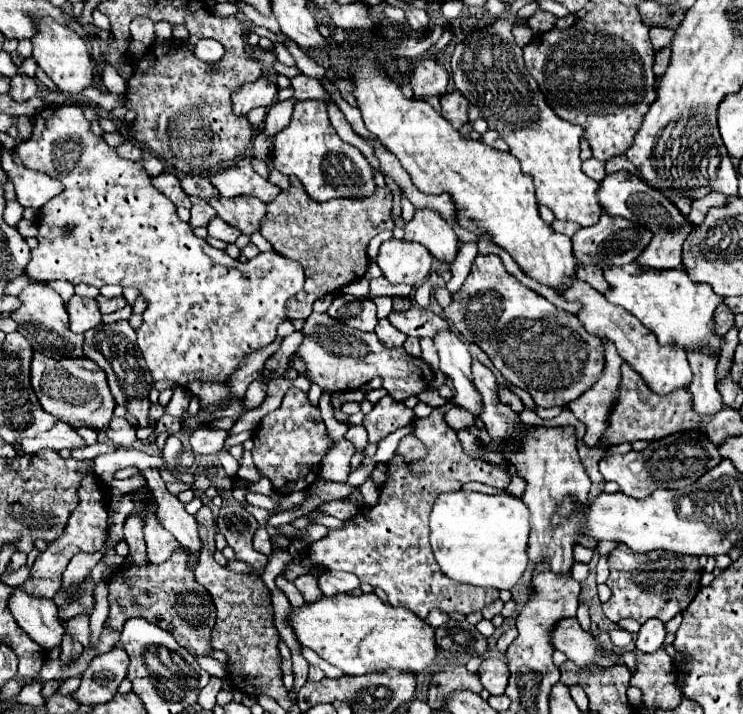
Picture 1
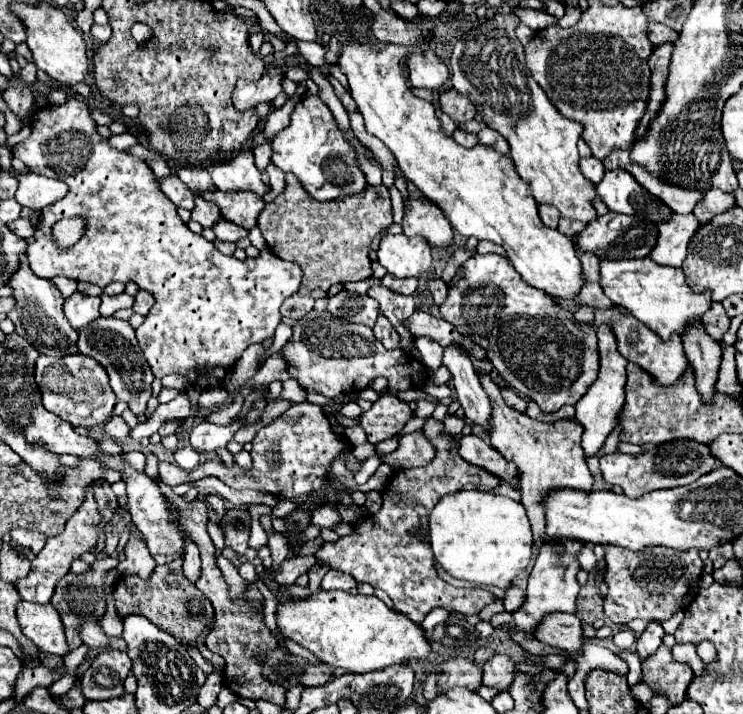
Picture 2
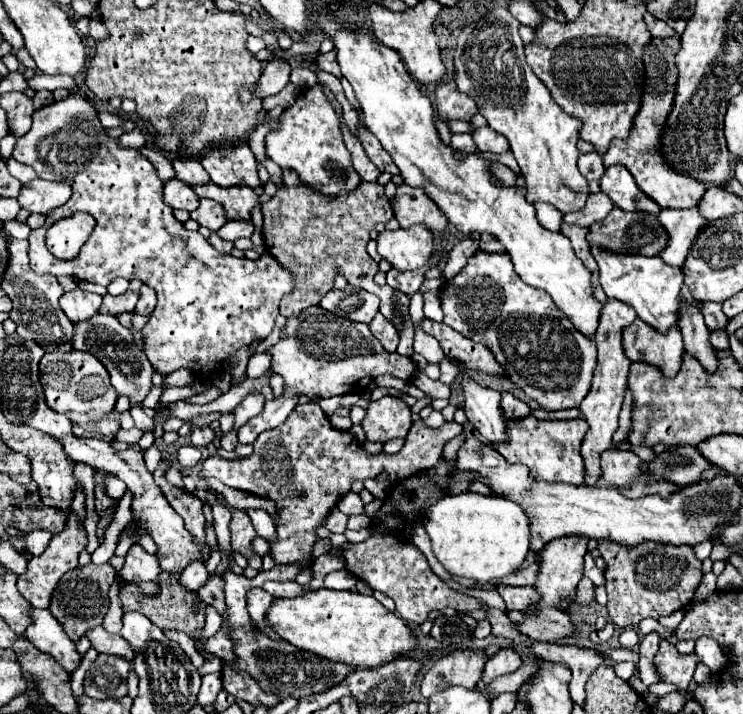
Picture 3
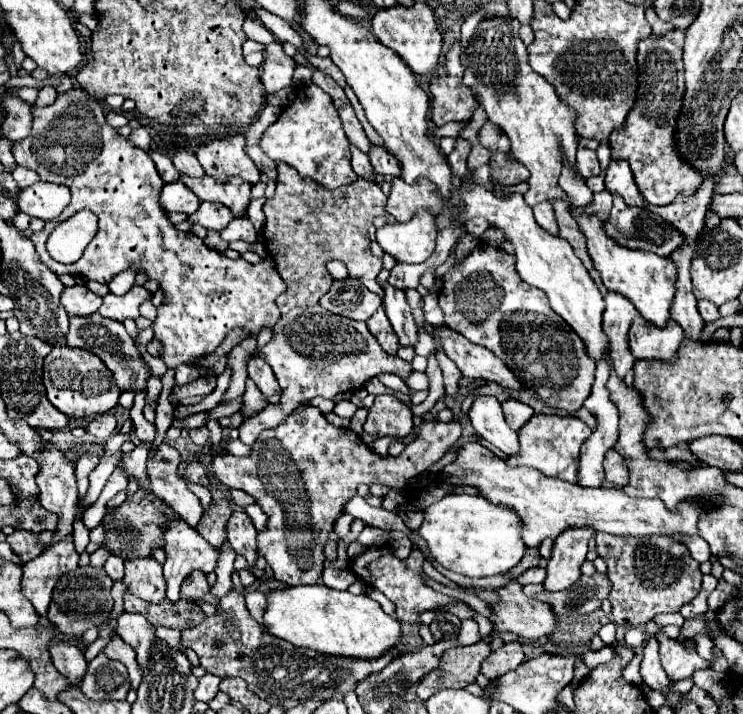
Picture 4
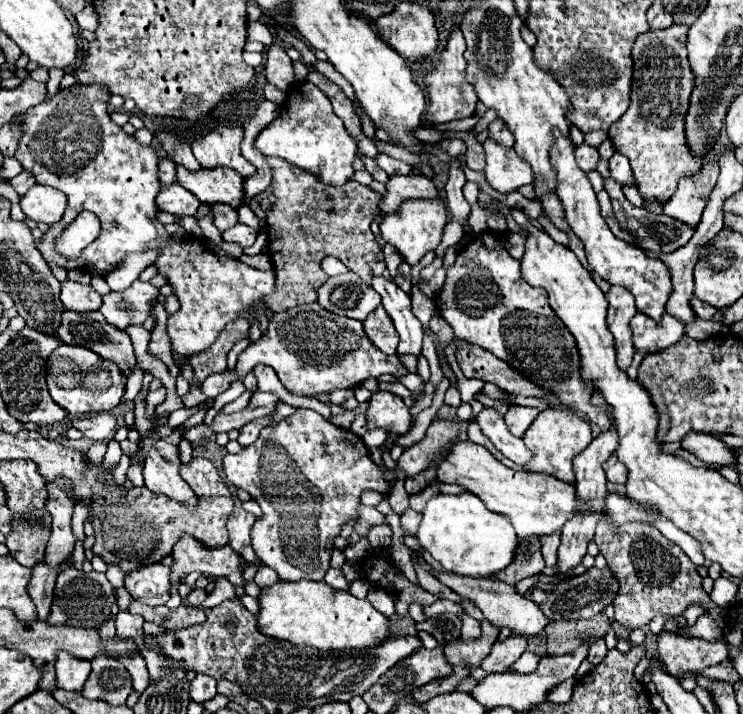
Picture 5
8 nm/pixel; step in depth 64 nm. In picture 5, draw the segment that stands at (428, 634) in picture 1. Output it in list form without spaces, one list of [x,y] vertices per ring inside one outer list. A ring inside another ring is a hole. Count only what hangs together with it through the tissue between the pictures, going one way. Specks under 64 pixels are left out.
[[[276,582],[274,586],[262,588],[260,592],[260,612],[256,616],[258,620],[258,628],[260,632],[264,632],[266,636],[272,638],[280,638],[280,640],[288,640],[290,644],[296,646],[312,646],[318,650],[372,650],[378,648],[380,644],[384,644],[384,640],[388,640],[390,636],[390,620],[378,612],[370,600],[360,600],[356,596],[352,596],[350,592],[342,592],[342,590],[334,590],[328,588],[328,584],[324,582]]]

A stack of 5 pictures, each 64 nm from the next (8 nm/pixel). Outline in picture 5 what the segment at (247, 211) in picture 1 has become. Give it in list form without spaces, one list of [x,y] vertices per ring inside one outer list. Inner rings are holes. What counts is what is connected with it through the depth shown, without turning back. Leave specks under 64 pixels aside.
[[[178,166],[178,184],[206,204],[224,202],[238,210],[244,200],[244,178],[238,172],[188,172]]]

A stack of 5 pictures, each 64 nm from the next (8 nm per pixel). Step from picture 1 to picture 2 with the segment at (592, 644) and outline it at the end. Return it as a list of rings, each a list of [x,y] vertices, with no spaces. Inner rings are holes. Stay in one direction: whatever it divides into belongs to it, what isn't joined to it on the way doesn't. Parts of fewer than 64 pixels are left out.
[[[556,614],[556,616],[548,616],[548,620],[544,620],[544,624],[540,624],[540,632],[536,632],[536,636],[540,636],[540,642],[564,650],[570,656],[580,656],[582,654],[582,646],[584,646],[584,634],[580,628],[578,618],[572,614]]]

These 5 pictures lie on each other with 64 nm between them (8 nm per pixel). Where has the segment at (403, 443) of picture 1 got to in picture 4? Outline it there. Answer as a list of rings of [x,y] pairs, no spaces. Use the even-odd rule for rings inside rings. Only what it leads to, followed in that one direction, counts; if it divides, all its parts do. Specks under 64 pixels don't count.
[[[298,406],[278,428],[262,432],[252,446],[252,454],[246,458],[238,456],[214,456],[210,464],[212,476],[228,486],[240,488],[256,498],[262,510],[268,514],[268,528],[258,534],[258,552],[266,558],[268,566],[274,570],[278,580],[284,580],[290,586],[298,584],[316,584],[324,570],[322,548],[328,540],[334,520],[344,512],[348,498],[356,494],[358,484],[386,484],[390,488],[404,488],[406,482],[414,476],[424,474],[432,464],[436,464],[444,452],[460,438],[460,422],[452,420],[448,424],[422,422],[418,426],[416,438],[402,450],[400,456],[380,456],[360,440],[358,434],[344,428],[334,428],[316,406]]]

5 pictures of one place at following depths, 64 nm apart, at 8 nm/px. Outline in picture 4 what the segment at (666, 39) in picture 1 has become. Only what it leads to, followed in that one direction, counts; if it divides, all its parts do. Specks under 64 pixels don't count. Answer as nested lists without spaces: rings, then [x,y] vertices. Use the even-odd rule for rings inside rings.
[[[646,8],[646,20],[650,22],[652,34],[656,34],[656,36],[664,36],[664,34],[668,34],[668,32],[672,30],[672,26],[670,26],[668,22],[664,22],[664,20],[660,20],[660,18],[656,16],[654,8]]]

